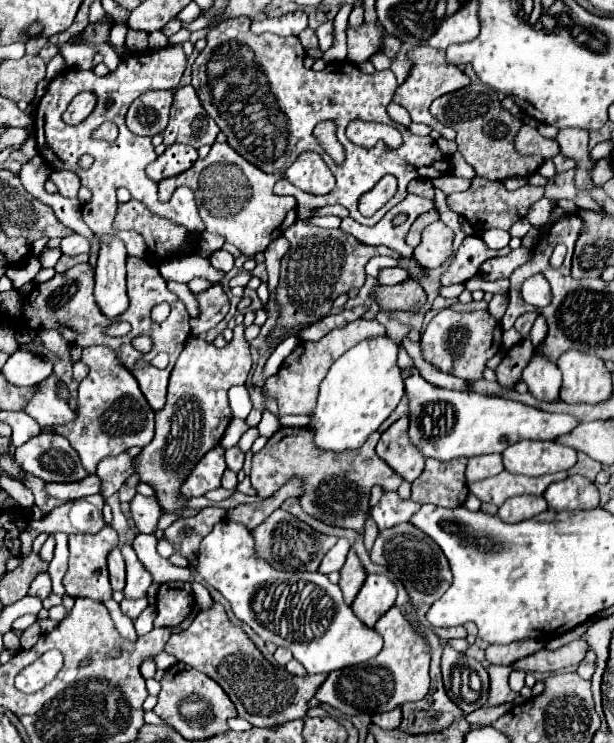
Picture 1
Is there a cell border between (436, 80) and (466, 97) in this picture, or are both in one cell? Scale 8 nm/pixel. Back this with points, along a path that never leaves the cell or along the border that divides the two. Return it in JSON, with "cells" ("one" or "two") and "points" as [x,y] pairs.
{"cells":"two","points":[[456,141],[455,130],[439,122],[431,114],[430,107],[437,98],[449,92],[460,90],[464,88],[465,84],[471,83]]}

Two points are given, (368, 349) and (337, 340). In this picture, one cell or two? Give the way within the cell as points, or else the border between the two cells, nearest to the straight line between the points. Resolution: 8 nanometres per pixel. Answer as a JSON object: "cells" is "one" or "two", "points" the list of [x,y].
{"cells":"two","points":[[312,414],[317,405],[321,382],[325,379],[331,366],[347,350],[356,346],[359,342],[386,335]]}

